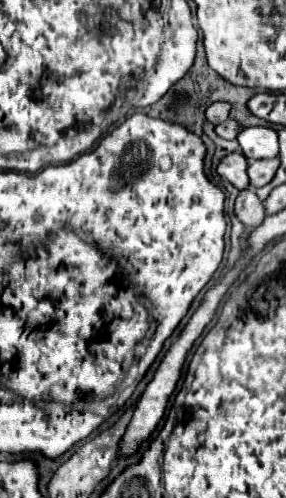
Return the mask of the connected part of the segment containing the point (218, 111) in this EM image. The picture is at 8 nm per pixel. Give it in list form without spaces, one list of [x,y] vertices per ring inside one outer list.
[[[222,101],[222,103],[212,103],[208,109],[206,109],[206,119],[214,125],[218,123],[224,123],[228,119],[228,113],[230,113],[230,103]]]

